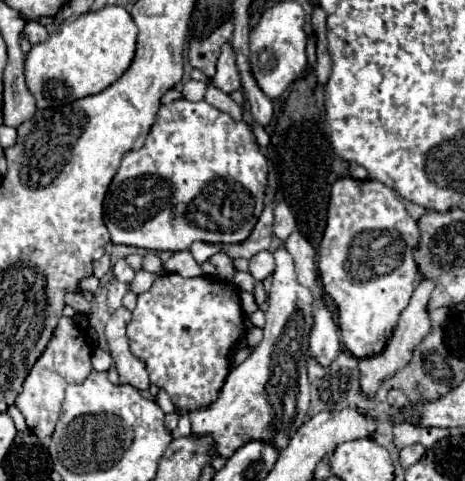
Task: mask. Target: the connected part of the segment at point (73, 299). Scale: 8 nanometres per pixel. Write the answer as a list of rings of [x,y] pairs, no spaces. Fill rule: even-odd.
[[[67,293],[67,295],[65,295],[65,301],[67,301],[67,305],[71,305],[77,313],[91,315],[91,303],[89,303],[81,293]]]

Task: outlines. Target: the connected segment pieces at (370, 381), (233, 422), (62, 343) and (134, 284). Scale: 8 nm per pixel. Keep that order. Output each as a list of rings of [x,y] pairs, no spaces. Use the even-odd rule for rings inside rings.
[[[421,279],[409,305],[403,309],[401,317],[399,317],[399,323],[393,331],[393,337],[387,341],[385,349],[379,353],[379,355],[373,355],[373,357],[367,357],[367,359],[361,359],[359,363],[359,371],[361,371],[361,389],[365,391],[365,395],[373,397],[379,383],[387,377],[391,377],[395,371],[399,371],[401,367],[405,367],[411,359],[411,351],[415,349],[415,345],[431,331],[431,317],[429,317],[429,309],[427,309],[427,301],[431,299],[431,293],[435,289],[435,281],[431,279]]]
[[[285,245],[273,251],[275,273],[267,297],[267,325],[263,341],[239,367],[235,367],[217,401],[201,411],[191,411],[191,425],[195,435],[209,433],[215,439],[215,451],[221,457],[231,457],[243,443],[261,439],[273,443],[277,449],[287,447],[287,441],[303,425],[309,407],[309,381],[307,381],[307,351],[309,333],[313,327],[315,297],[311,289],[299,285],[295,277],[293,257]]]
[[[61,317],[59,325],[53,333],[53,339],[49,341],[49,345],[47,345],[45,353],[41,355],[41,359],[29,371],[29,375],[23,383],[23,393],[15,401],[15,405],[19,407],[19,411],[23,413],[23,417],[27,421],[27,427],[39,439],[45,439],[53,433],[59,411],[61,411],[61,405],[63,405],[67,385],[83,383],[87,379],[89,371],[91,371],[91,345],[79,333],[73,319]]]
[[[141,269],[141,271],[137,271],[137,275],[135,275],[135,279],[131,281],[131,291],[133,293],[145,293],[151,285],[153,285],[153,281],[157,279],[157,277],[161,277],[161,275],[165,275],[167,271],[163,269],[163,271],[159,271],[159,273],[149,273],[149,271],[145,271],[145,269]]]

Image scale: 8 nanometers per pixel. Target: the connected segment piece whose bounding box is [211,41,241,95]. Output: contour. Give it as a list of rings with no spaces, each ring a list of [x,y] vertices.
[[[227,41],[223,45],[221,57],[217,61],[217,73],[211,79],[211,85],[217,87],[219,91],[227,93],[227,95],[241,89],[241,79],[239,79],[237,67],[235,67],[235,53],[233,53],[233,47],[231,47],[231,41]]]

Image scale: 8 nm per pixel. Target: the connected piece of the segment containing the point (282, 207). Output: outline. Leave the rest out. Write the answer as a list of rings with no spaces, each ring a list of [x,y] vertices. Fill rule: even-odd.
[[[279,203],[275,207],[275,223],[273,223],[273,233],[275,237],[279,237],[281,241],[289,239],[289,235],[297,231],[297,223],[295,223],[295,217],[291,213],[291,209],[285,205],[285,203]]]

